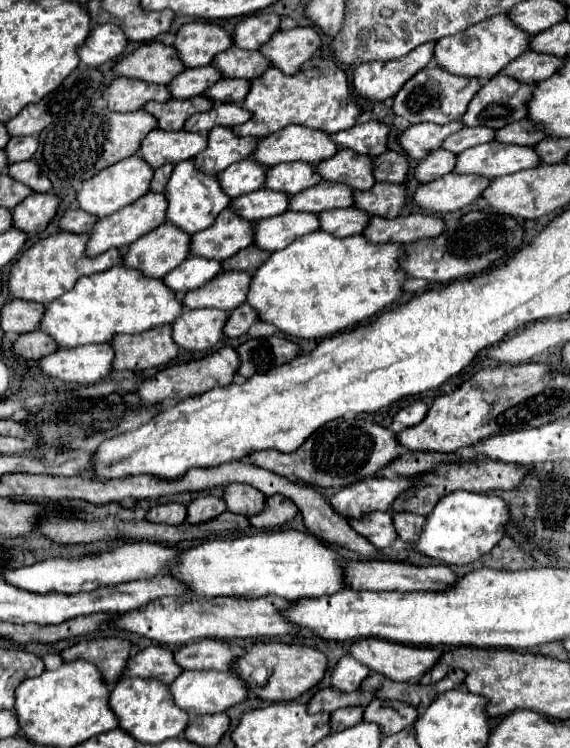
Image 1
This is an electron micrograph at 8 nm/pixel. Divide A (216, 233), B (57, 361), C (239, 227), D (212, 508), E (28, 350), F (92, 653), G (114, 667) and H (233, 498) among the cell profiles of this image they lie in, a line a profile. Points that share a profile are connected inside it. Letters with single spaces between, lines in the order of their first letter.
A C
B
D
E
F G
H

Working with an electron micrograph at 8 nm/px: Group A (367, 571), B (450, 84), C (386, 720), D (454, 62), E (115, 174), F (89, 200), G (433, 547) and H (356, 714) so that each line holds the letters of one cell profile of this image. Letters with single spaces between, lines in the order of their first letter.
A
B
C
D
E F
G
H

